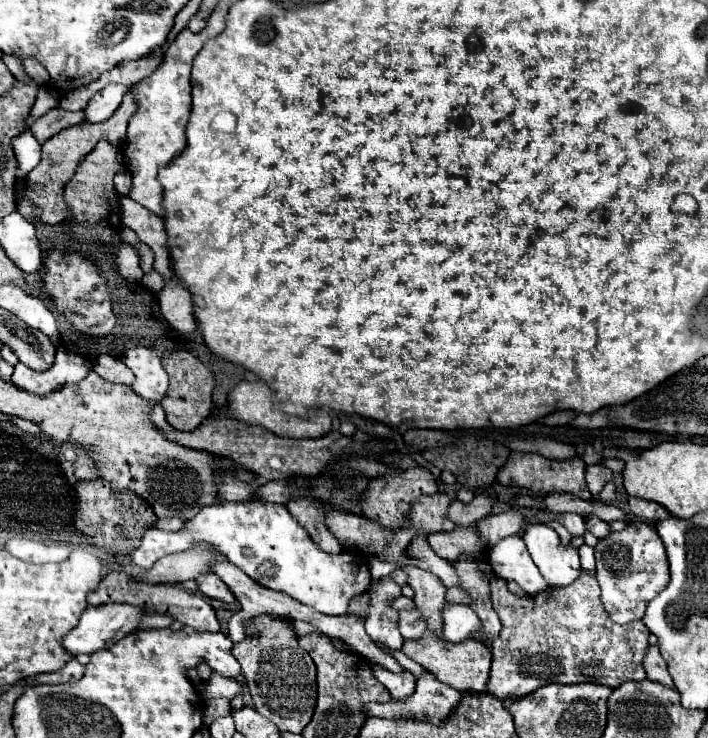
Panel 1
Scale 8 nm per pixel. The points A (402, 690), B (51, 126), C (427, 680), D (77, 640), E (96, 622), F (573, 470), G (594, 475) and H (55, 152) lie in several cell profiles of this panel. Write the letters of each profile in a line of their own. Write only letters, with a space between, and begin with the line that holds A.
A
B
C
D E
F
G
H

